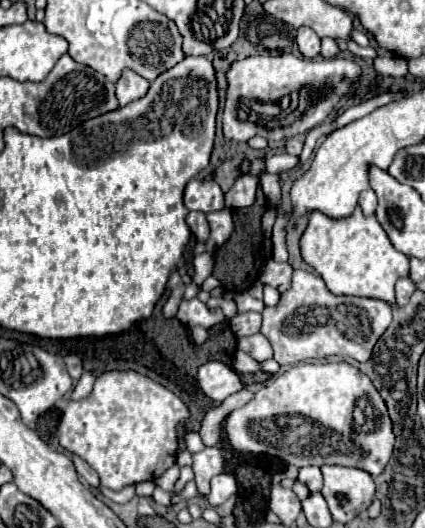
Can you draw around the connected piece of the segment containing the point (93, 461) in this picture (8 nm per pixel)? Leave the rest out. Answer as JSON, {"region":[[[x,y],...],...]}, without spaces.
{"region":[[[105,371],[95,379],[89,397],[69,401],[69,405],[63,410],[63,417],[59,421],[59,443],[69,453],[85,459],[97,471],[105,487],[119,491],[127,485],[159,479],[175,463],[179,447],[177,425],[187,417],[189,409],[185,407],[185,403],[147,375],[141,375],[137,371]]]}

